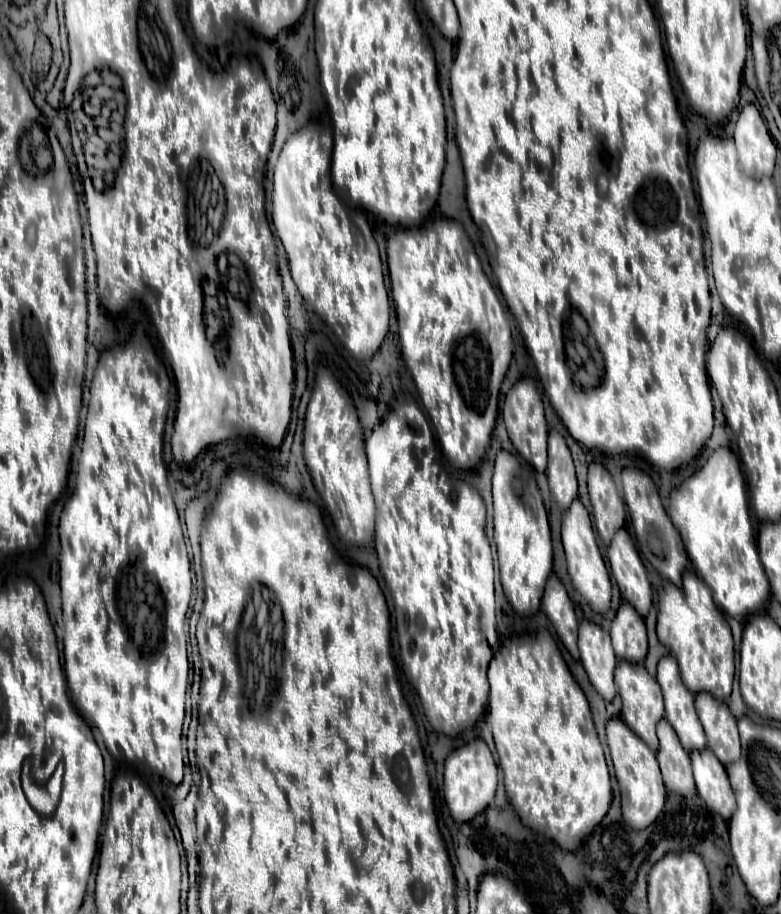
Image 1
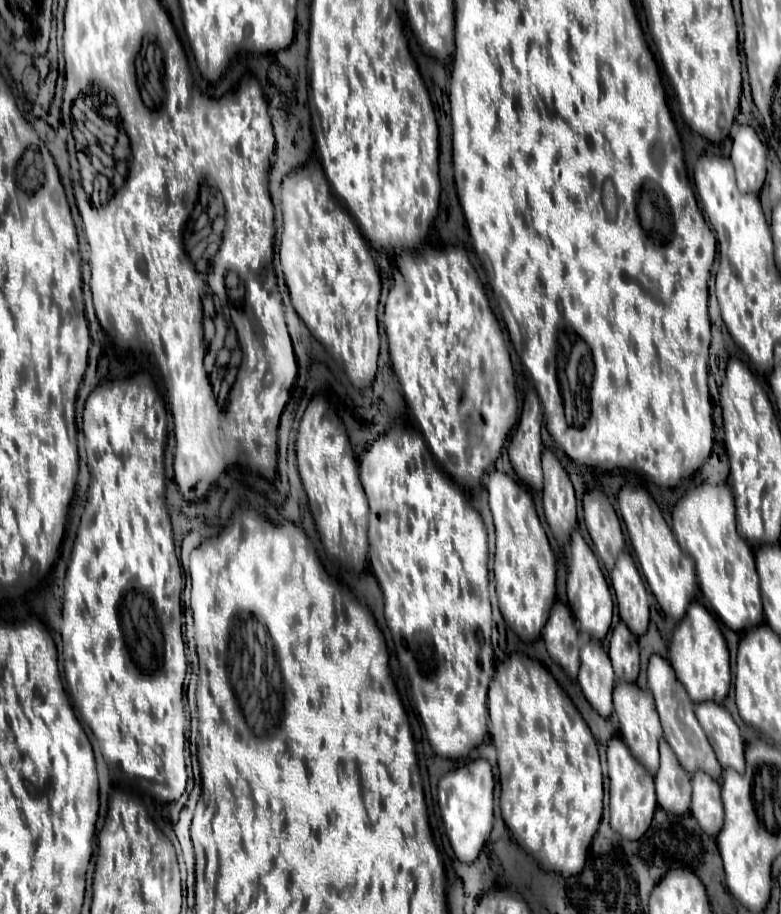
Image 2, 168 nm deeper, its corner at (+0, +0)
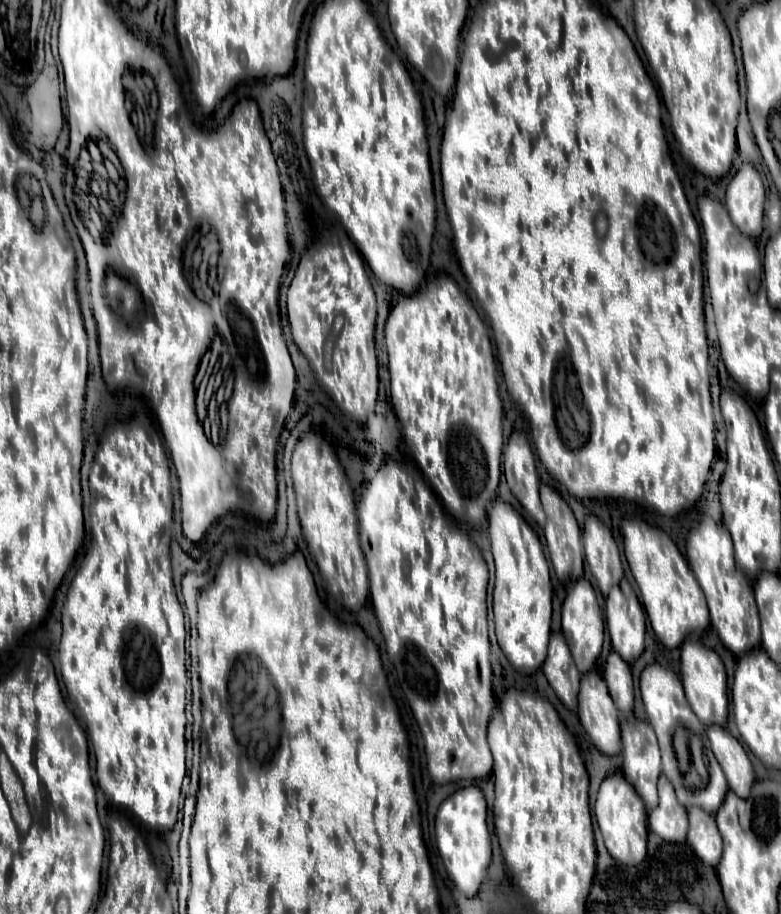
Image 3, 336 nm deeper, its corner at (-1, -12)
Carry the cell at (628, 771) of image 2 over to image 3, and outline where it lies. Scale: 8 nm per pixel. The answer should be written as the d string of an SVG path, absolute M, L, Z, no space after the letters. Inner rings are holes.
M623 773L609 775L597 793L595 817L605 839L605 845L613 859L625 865L637 865L647 855L647 809L635 787L625 779Z

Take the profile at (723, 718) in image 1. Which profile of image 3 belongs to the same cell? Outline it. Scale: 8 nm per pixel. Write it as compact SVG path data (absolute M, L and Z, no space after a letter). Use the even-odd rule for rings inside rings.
M709 725L707 737L709 737L711 749L727 777L729 789L733 789L737 795L741 795L745 799L745 795L749 795L753 779L755 779L753 767L751 767L751 761L749 761L745 749L725 727Z

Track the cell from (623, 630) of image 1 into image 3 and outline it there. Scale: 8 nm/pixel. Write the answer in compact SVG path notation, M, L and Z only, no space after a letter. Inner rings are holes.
M617 651L609 653L603 679L607 681L609 695L613 697L615 707L623 715L631 715L633 713L633 675L631 675L629 663L623 661Z

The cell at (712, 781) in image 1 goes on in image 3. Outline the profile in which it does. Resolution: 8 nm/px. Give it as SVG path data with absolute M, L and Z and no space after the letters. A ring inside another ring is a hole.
M701 807L689 809L687 843L693 847L693 851L705 865L715 867L719 863L719 857L723 851L723 839L717 829L715 817Z

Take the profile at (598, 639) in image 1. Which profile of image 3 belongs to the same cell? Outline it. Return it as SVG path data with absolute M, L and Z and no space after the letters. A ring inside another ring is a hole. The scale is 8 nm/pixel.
M589 671L581 677L579 719L587 735L603 755L619 753L619 715L609 695L607 683L597 671Z

